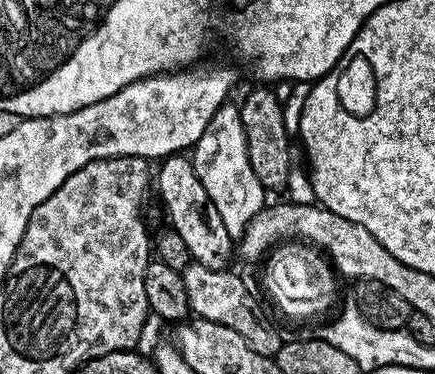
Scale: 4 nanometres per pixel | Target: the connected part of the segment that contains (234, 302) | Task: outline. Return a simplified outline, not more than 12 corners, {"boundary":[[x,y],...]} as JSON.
{"boundary":[[194,261],[181,274],[198,318],[241,333],[257,353],[285,341],[242,274]]}

